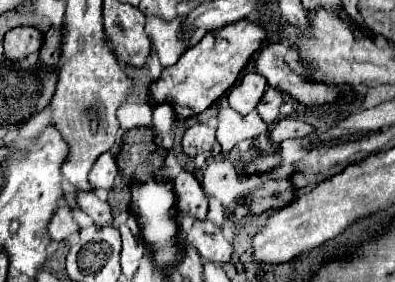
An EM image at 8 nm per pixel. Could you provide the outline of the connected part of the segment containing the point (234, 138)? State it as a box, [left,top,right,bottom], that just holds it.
[216,108,268,152]

